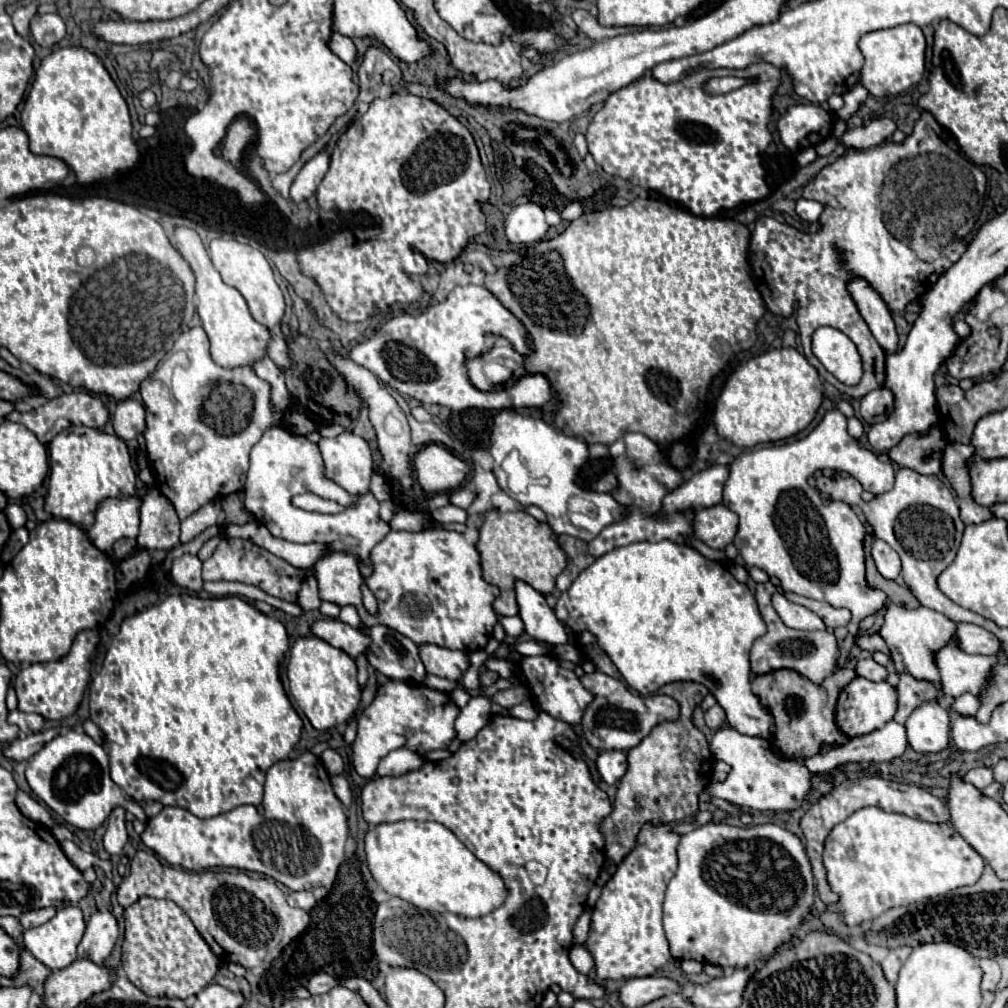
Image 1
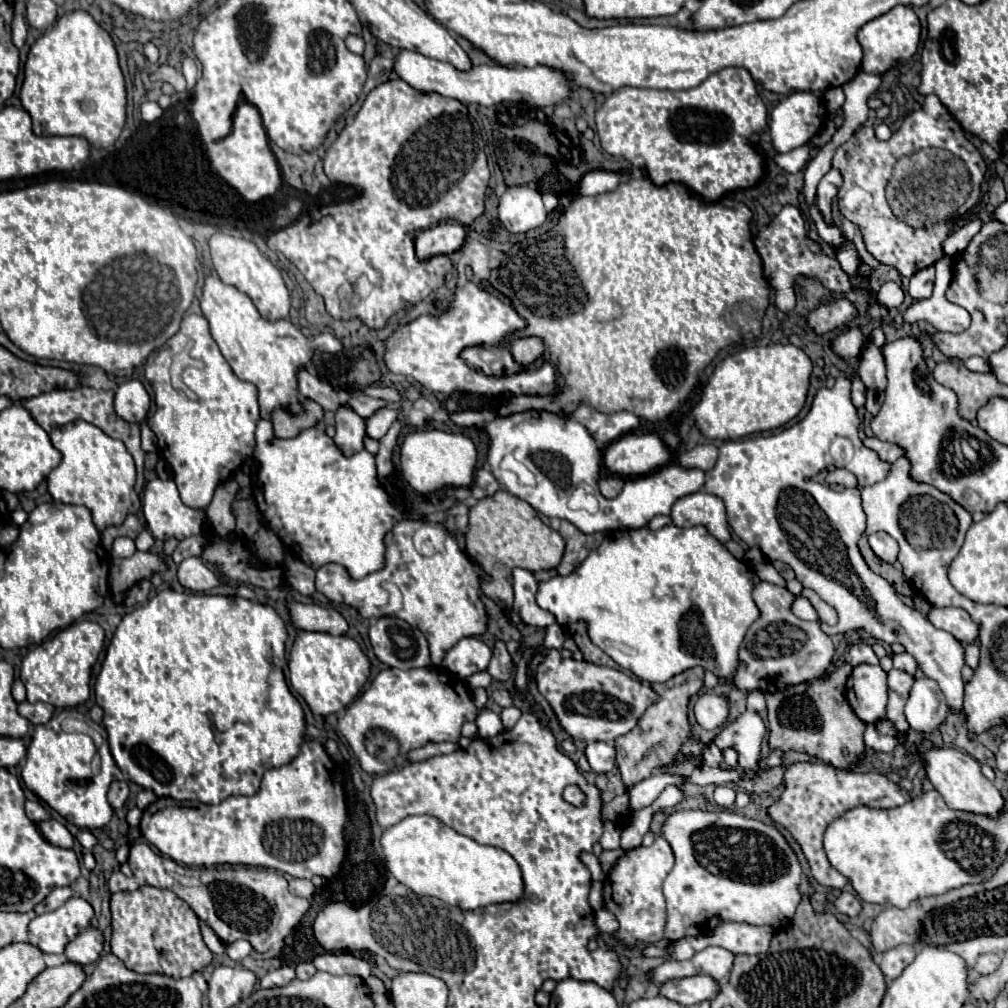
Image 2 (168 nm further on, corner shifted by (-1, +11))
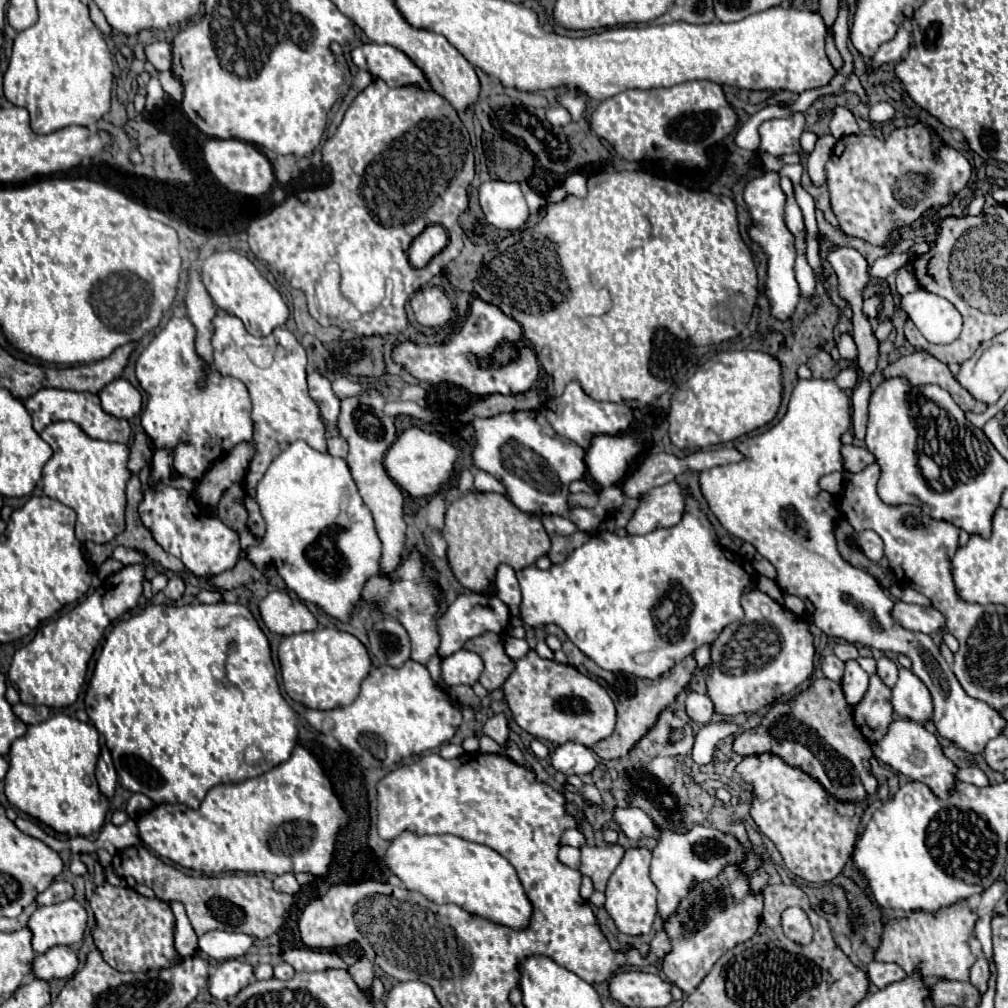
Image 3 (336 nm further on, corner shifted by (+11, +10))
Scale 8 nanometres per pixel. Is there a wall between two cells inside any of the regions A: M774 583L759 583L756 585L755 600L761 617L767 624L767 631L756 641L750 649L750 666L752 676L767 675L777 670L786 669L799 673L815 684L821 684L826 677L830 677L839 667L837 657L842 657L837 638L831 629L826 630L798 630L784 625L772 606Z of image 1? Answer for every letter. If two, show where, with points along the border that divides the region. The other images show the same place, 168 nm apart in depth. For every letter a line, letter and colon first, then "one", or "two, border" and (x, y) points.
A: one

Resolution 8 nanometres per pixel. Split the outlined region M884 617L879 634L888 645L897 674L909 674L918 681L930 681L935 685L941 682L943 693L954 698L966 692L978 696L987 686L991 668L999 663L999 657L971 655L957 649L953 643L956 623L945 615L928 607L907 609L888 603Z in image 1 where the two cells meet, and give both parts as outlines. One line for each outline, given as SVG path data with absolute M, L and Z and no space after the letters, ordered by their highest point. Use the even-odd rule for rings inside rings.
M894 603L887 604L884 617L879 634L888 645L890 660L893 660L897 674L909 674L918 681L930 681L937 685L940 675L935 665L935 653L954 642L956 623L928 607L907 609Z
M954 643L939 649L934 659L943 693L954 698L966 692L980 695L988 684L991 668L999 663L999 657L967 654Z

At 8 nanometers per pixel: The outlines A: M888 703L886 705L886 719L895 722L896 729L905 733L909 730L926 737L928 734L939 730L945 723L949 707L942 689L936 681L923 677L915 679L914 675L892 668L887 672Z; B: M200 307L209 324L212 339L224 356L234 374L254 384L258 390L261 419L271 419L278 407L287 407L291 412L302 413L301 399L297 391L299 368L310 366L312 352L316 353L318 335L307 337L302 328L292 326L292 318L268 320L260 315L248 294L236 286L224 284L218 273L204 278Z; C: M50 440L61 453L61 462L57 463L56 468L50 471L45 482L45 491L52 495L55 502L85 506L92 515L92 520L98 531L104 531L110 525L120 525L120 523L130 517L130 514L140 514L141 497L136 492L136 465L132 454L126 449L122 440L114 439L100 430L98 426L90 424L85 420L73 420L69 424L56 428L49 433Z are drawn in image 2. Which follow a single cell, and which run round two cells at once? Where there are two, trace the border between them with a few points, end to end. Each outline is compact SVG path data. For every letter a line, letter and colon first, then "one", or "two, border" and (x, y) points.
A: two, border (915, 679), (909, 689), (904, 707), (904, 719), (909, 729)
B: one
C: one

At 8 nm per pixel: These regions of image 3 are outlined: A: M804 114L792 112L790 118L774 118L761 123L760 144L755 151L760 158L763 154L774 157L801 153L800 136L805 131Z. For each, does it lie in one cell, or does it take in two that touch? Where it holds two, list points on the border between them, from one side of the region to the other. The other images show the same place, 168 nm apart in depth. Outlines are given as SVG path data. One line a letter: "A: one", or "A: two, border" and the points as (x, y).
A: one

